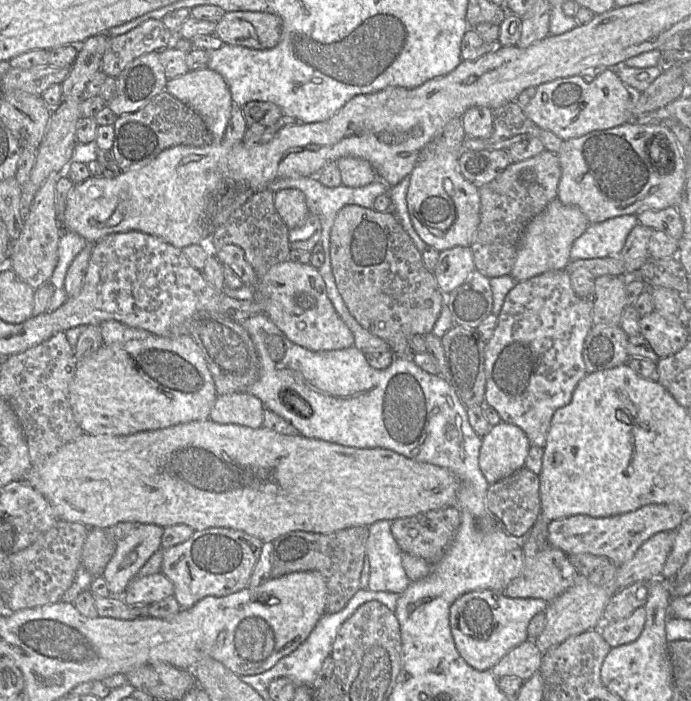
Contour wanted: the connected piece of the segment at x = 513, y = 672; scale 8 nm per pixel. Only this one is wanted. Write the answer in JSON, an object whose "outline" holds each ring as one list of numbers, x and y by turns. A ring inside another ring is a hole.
{"outline":[[528,639,502,657,491,672,497,679,503,676,517,676,526,681,540,669,542,655,535,640]]}

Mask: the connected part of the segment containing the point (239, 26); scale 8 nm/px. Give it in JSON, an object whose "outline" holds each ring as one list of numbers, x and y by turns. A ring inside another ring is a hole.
{"outline":[[234,11,224,14,214,34,225,44,266,50,279,43,281,30,281,18,275,14]]}

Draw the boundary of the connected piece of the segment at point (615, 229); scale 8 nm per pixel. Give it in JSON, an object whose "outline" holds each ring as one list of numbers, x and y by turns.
{"outline":[[636,214,590,223,572,244,571,260,618,257,630,231,638,224]]}

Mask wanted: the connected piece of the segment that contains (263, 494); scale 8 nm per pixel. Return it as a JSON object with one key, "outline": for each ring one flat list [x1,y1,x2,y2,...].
{"outline":[[210,419,177,424,164,429,142,431,125,436,90,435,84,433,74,441,61,447,40,465,32,466,24,480,48,500,59,520,79,522,88,528,109,529,119,522,156,524,162,528,185,524,194,531,225,527,241,530,260,539,263,543,273,542,281,535,293,531,330,534,351,527,368,527,380,520,392,522,396,519,414,516,426,511,453,506,459,487,458,479,449,470,440,466,408,459,392,450,348,447,307,438,300,434,295,436,284,435,263,426,258,429,252,429,237,424,217,424]]}

